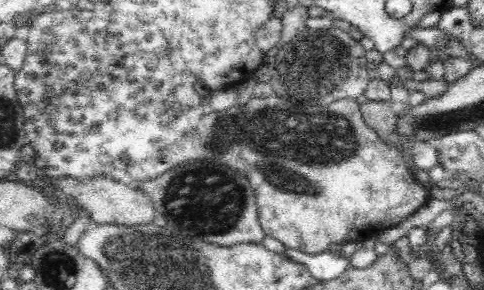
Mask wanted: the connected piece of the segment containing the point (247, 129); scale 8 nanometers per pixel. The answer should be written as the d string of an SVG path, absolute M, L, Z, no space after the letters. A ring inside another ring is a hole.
M273 92L268 97L255 97L244 105L234 105L220 112L203 114L200 122L184 137L163 151L126 168L131 181L145 181L191 160L208 159L232 166L244 174L254 187L258 222L268 235L285 248L316 254L330 244L358 242L374 238L418 212L433 196L408 170L402 151L374 133L361 115L356 99L338 99L328 106L308 106L280 99Z

